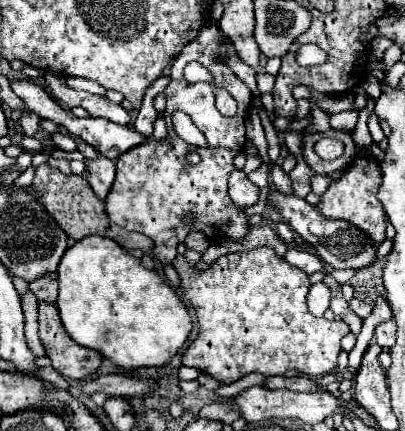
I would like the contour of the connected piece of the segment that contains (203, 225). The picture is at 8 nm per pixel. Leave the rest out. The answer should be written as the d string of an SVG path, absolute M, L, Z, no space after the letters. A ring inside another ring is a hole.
M207 17L203 27L197 29L197 35L187 47L173 59L171 65L171 83L165 87L167 107L163 119L167 123L167 137L161 143L141 143L117 157L117 177L107 195L105 211L113 223L127 231L137 231L155 241L153 257L161 263L171 263L177 255L177 245L185 241L191 229L205 233L211 241L220 241L229 237L241 241L247 233L247 215L243 215L227 195L227 179L235 169L233 159L245 149L245 119L243 115L251 107L251 91L247 85L231 73L231 69L219 59L219 49L223 47L225 33L217 27L217 21ZM189 61L199 61L211 75L213 81L207 83L189 83L183 77L183 67ZM215 87L229 91L239 103L235 117L223 117L215 107ZM173 111L185 111L193 123L201 129L207 139L207 147L193 147L185 143L171 125ZM189 151L201 155L199 165L189 165L183 157ZM183 217L193 217L195 223L183 225Z

